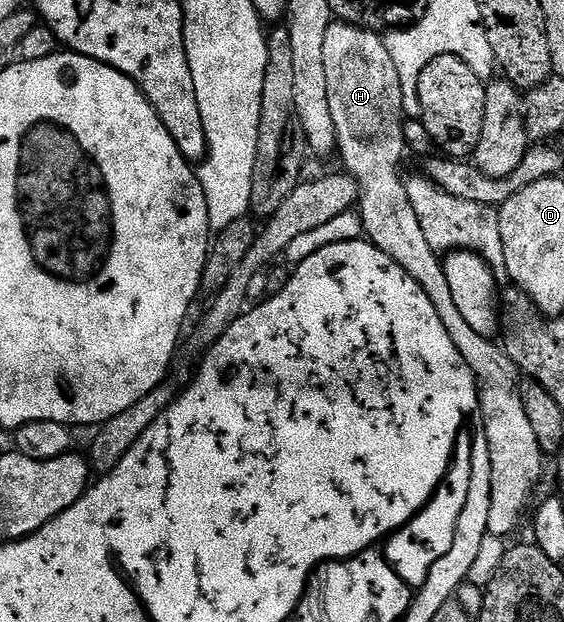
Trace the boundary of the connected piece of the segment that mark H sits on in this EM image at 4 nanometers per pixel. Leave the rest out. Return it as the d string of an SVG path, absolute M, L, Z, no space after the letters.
M342 21L332 22L329 33L325 33L325 82L329 85L329 109L333 112L335 139L338 158L343 158L345 171L352 175L360 186L357 214L362 219L362 234L377 248L384 251L433 301L433 309L437 309L437 317L441 317L441 325L445 325L445 333L453 340L453 345L465 357L465 365L469 365L475 374L475 382L479 384L478 418L481 420L481 430L485 433L485 441L489 441L489 461L493 481L489 493L489 535L510 537L519 527L523 514L527 511L527 502L543 475L543 459L545 453L541 445L537 445L537 436L525 413L525 401L521 399L521 372L507 352L498 342L481 337L469 326L453 302L453 292L449 289L449 281L445 277L443 259L440 252L435 251L421 230L421 221L417 221L417 213L413 213L413 205L409 205L409 193L405 175L399 172L403 163L403 155L408 154L407 142L403 125L403 94L401 93L401 77L397 77L397 65L393 65L393 57L389 57L389 49L385 49L383 35L378 31L369 31L365 27L356 27L353 23Z

